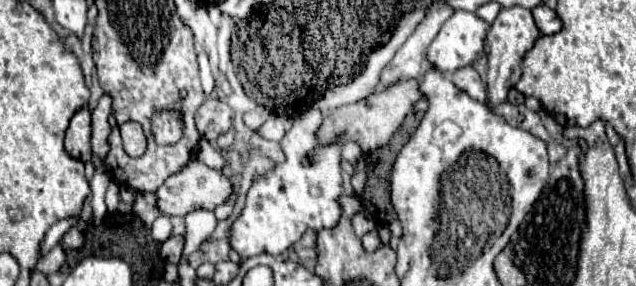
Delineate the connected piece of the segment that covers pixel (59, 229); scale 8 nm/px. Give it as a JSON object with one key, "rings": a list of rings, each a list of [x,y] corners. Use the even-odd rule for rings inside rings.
{"rings":[[[72,217],[72,219],[62,219],[62,221],[58,221],[48,233],[46,233],[46,237],[44,237],[44,241],[40,243],[40,257],[44,257],[52,247],[56,247],[58,243],[60,243],[60,239],[62,239],[62,235],[76,223],[76,219],[78,217]]]}

